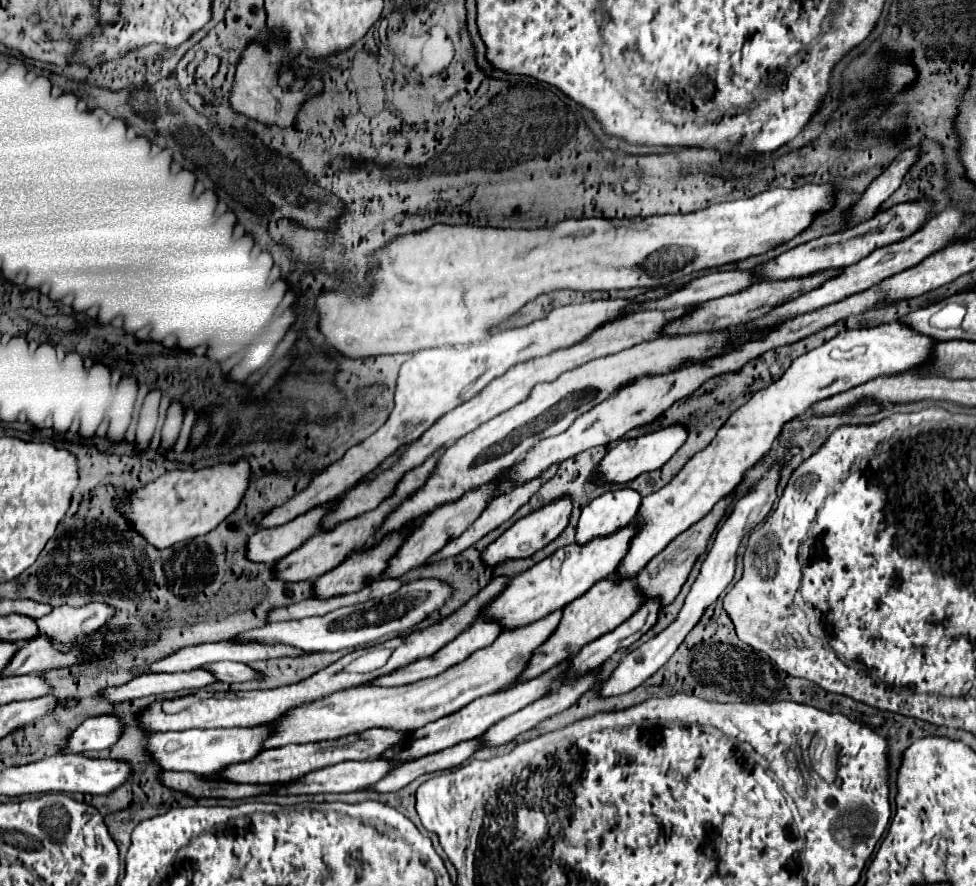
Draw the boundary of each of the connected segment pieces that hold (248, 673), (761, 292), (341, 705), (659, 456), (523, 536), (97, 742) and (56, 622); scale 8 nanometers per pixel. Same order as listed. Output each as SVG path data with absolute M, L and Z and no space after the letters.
M236 661L208 663L208 667L204 669L212 671L212 675L216 675L216 679L224 683L242 683L242 681L250 681L258 677L246 663L236 663Z
M822 271L820 275L810 275L810 277L792 279L792 281L754 283L746 291L740 291L740 293L734 293L728 297L720 297L720 299L712 299L712 301L704 303L700 309L684 315L682 319L668 323L668 327L664 327L664 335L688 335L692 331L720 331L726 327L738 327L742 323L764 317L768 311L772 311L780 303L788 303L788 301L796 299L796 295L804 295L804 291L812 291L814 287L820 287L820 283L824 283L824 279L830 279L832 275L840 275L840 271Z
M554 611L540 621L530 625L504 631L496 637L496 641L484 649L474 651L462 663L446 669L436 677L428 677L402 687L352 687L348 691L336 691L334 695L326 695L324 699L316 699L312 703L302 703L292 711L280 715L280 719L266 723L270 733L264 739L264 749L276 749L290 743L318 743L328 739L340 739L346 735L358 735L360 731L382 727L394 731L412 731L432 723L444 715L452 715L460 711L468 703L478 697L496 693L510 685L526 667L528 657L534 653L540 643L544 643L560 623L562 611Z
M672 425L672 427L666 427L666 429L660 429L660 431L648 433L648 435L642 435L642 437L636 437L636 439L620 441L598 463L598 467L594 469L594 475L590 477L590 481L594 485L598 485L600 481L606 483L606 485L624 485L624 483L630 483L632 479L636 479L642 473L660 469L676 453L676 449L680 449L680 445L686 441L686 437L688 437L688 433L686 433L686 429L682 425Z
M560 497L552 503L548 503L544 509L536 509L536 511L528 513L526 517L518 519L510 529L506 529L494 543L490 543L482 551L480 559L484 559L486 567L496 567L496 565L510 561L510 559L526 559L530 555L534 555L536 551L540 551L548 543L552 543L566 529L570 513L572 513L572 499L570 497Z
M102 715L86 719L72 735L68 735L68 747L64 747L64 755L78 755L84 751L100 751L112 747L122 733L122 723L116 717Z
M90 603L86 607L56 607L52 613L36 621L38 635L48 635L48 639L80 639L80 635L90 635L92 631L100 629L110 617L112 607L104 603Z

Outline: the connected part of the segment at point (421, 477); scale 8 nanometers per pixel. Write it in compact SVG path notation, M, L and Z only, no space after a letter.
M440 449L436 455L432 455L430 459L426 459L426 463L422 467L416 467L416 471L408 471L404 475L404 479L400 481L400 485L396 487L394 495L390 499L386 499L378 509L366 513L366 515L360 515L356 519L350 519L348 523L340 523L340 527L336 527L334 531L328 531L328 533L318 533L314 537L310 537L304 545L300 545L296 551L292 551L290 555L286 555L284 559L276 561L272 565L272 571L274 571L274 577L278 579L284 579L288 583L296 583L296 581L312 581L324 573L328 573L330 569L338 567L348 553L360 549L364 543L368 543L368 539L372 539L372 535L376 535L376 527L380 527L380 523L386 519L386 515L396 509L404 499L408 499L408 495L412 495L412 491L418 491L418 487L428 479L430 471L434 471L436 467L436 461L442 457L442 451Z

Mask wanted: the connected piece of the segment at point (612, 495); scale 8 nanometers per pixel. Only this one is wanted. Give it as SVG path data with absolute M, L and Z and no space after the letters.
M628 487L596 497L582 509L576 529L576 543L584 545L596 537L608 537L630 525L640 507L640 499L642 497Z

